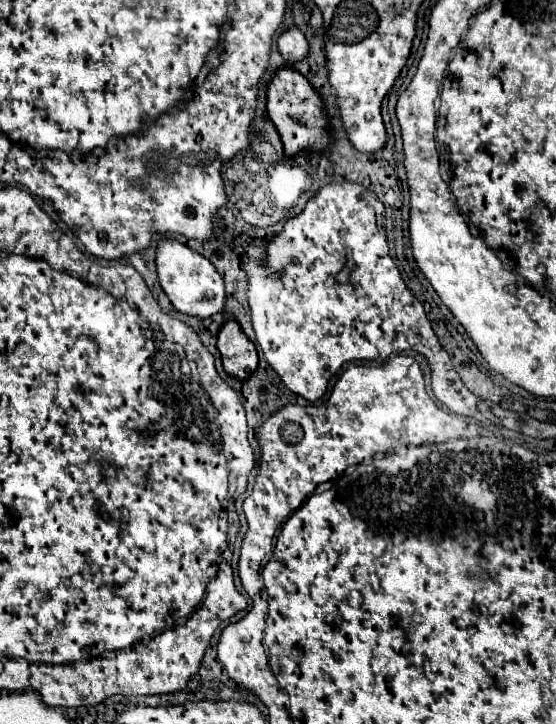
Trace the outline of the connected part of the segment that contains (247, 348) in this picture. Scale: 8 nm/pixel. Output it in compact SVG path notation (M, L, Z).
M228 321L218 333L218 351L224 369L230 377L246 381L258 369L258 355L254 343L242 333L236 321Z

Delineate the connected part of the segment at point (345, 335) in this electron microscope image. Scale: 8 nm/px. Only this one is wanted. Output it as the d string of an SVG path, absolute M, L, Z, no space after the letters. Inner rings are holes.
M330 183L330 185L322 187L318 191L318 195L312 201L308 201L304 211L300 215L292 217L286 223L284 231L280 235L276 235L276 239L270 241L268 261L278 263L278 267L274 269L272 275L268 275L268 271L264 273L264 269L268 269L268 265L262 267L254 261L244 259L244 269L248 273L248 303L252 309L252 325L256 331L256 343L260 345L266 361L280 375L284 385L292 393L302 395L308 401L316 401L326 393L326 381L330 381L330 377L346 361L354 361L354 359L386 361L392 353L416 347L416 351L428 359L430 369L432 369L432 392L427 391L427 393L434 403L439 407L446 405L450 411L454 411L458 415L474 413L474 409L470 409L472 405L476 405L472 399L472 393L468 393L466 385L454 371L452 359L438 343L438 337L432 331L432 323L430 323L422 303L404 285L400 271L388 253L386 235L378 229L380 223L378 221L381 221L384 213L383 203L373 192L364 188L361 195L360 197L360 185L354 185L354 183L342 183L342 185ZM338 231L344 231L342 251L338 249ZM364 245L372 245L372 249L378 249L378 255L372 253L374 255L372 257L370 253L364 253L364 249L362 249ZM352 247L362 249L362 253L358 253L360 269L358 269L356 277L352 273L350 283L342 283L338 279L338 275L342 269L346 269L348 257L352 257L352 251L350 251Z

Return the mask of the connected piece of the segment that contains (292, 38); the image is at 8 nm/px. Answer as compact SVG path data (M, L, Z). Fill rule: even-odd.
M298 27L284 31L278 39L278 51L282 53L282 57L286 59L288 65L302 61L308 55L308 49L310 49L310 45Z

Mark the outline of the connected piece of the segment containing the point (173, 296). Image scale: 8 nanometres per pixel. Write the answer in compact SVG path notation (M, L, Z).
M160 241L158 253L156 253L156 267L158 267L158 279L164 293L170 297L172 305L180 313L186 313L198 319L206 319L216 313L222 313L224 299L226 299L224 279L214 269L214 265L208 259L204 259L200 253L176 241Z

